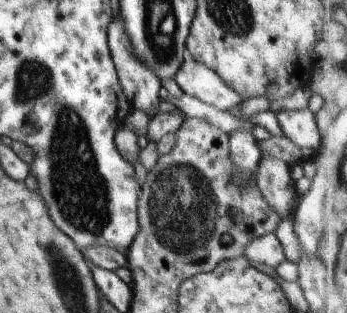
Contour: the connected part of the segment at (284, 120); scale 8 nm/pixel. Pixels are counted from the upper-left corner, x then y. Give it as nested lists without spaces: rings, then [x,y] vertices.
[[[314,105],[301,111],[282,111],[275,113],[282,134],[293,145],[312,154],[320,146],[320,131],[316,124]]]

